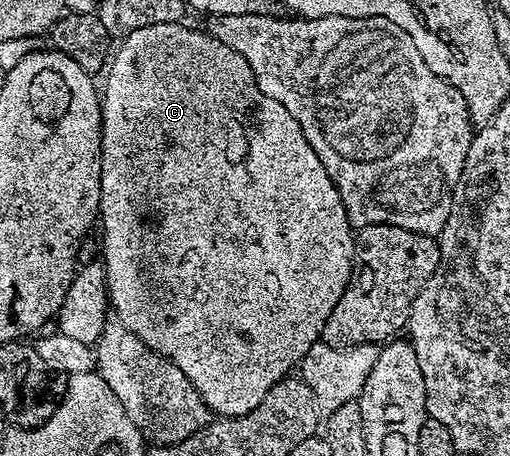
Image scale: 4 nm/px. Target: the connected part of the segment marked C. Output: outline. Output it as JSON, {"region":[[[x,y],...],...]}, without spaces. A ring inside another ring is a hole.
{"region":[[[165,23],[159,27],[136,29],[119,42],[122,43],[119,47],[117,44],[116,50],[109,60],[108,70],[105,72],[105,75],[107,74],[106,91],[104,87],[104,94],[101,96],[102,168],[100,169],[100,205],[98,206],[100,227],[102,223],[100,259],[106,268],[106,291],[113,314],[118,315],[120,321],[124,321],[126,328],[132,333],[136,333],[136,337],[140,337],[140,341],[144,341],[144,345],[148,345],[148,349],[152,349],[156,354],[163,355],[168,361],[172,361],[172,365],[176,365],[180,369],[180,373],[184,373],[184,377],[188,377],[188,381],[192,381],[196,393],[200,393],[200,397],[207,403],[215,416],[236,419],[239,415],[252,413],[252,409],[256,409],[256,405],[260,405],[260,401],[264,401],[264,397],[272,389],[272,385],[287,378],[293,372],[290,370],[293,367],[295,370],[301,364],[308,349],[312,349],[312,345],[319,342],[324,325],[328,321],[332,309],[336,309],[336,301],[340,301],[350,280],[350,271],[354,268],[355,236],[352,234],[349,221],[346,220],[346,210],[340,201],[340,193],[336,189],[332,177],[328,177],[324,165],[320,165],[320,157],[316,157],[316,149],[312,149],[312,145],[308,145],[308,137],[304,137],[304,129],[300,129],[296,117],[292,117],[292,113],[288,113],[288,109],[284,109],[284,105],[280,105],[280,101],[272,101],[272,97],[263,93],[248,61],[244,61],[244,57],[240,57],[240,53],[236,53],[236,49],[216,41],[205,30],[193,31],[192,28],[186,26],[182,23]]]}

